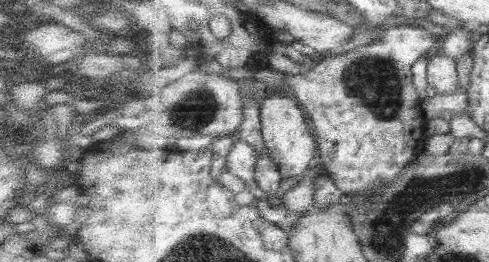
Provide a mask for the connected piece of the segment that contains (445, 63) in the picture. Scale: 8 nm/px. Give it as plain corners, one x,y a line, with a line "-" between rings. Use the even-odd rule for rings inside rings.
440,51
433,53
430,59
428,80
439,95
455,95
459,89
459,65
457,59

